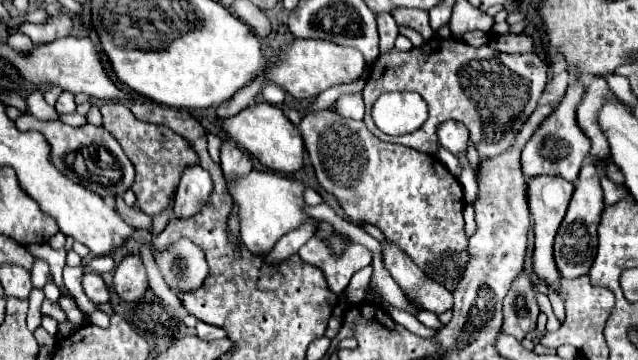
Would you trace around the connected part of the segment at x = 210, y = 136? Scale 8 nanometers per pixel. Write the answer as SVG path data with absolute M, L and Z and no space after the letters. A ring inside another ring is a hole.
M206 130L206 137L208 142L208 152L211 154L211 158L215 162L219 162L219 144L221 144L221 138L208 130Z

